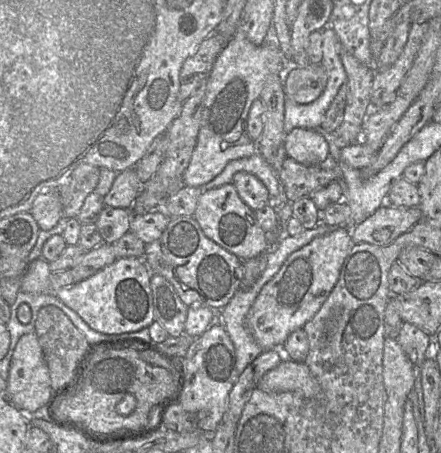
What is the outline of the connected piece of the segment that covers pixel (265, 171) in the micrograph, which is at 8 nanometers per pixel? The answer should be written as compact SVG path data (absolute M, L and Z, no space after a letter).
M258 153L250 157L230 161L214 179L196 188L204 191L231 183L234 175L239 172L248 172L256 176L266 186L270 195L270 203L268 204L272 205L276 209L276 212L279 206L288 202L275 170Z

